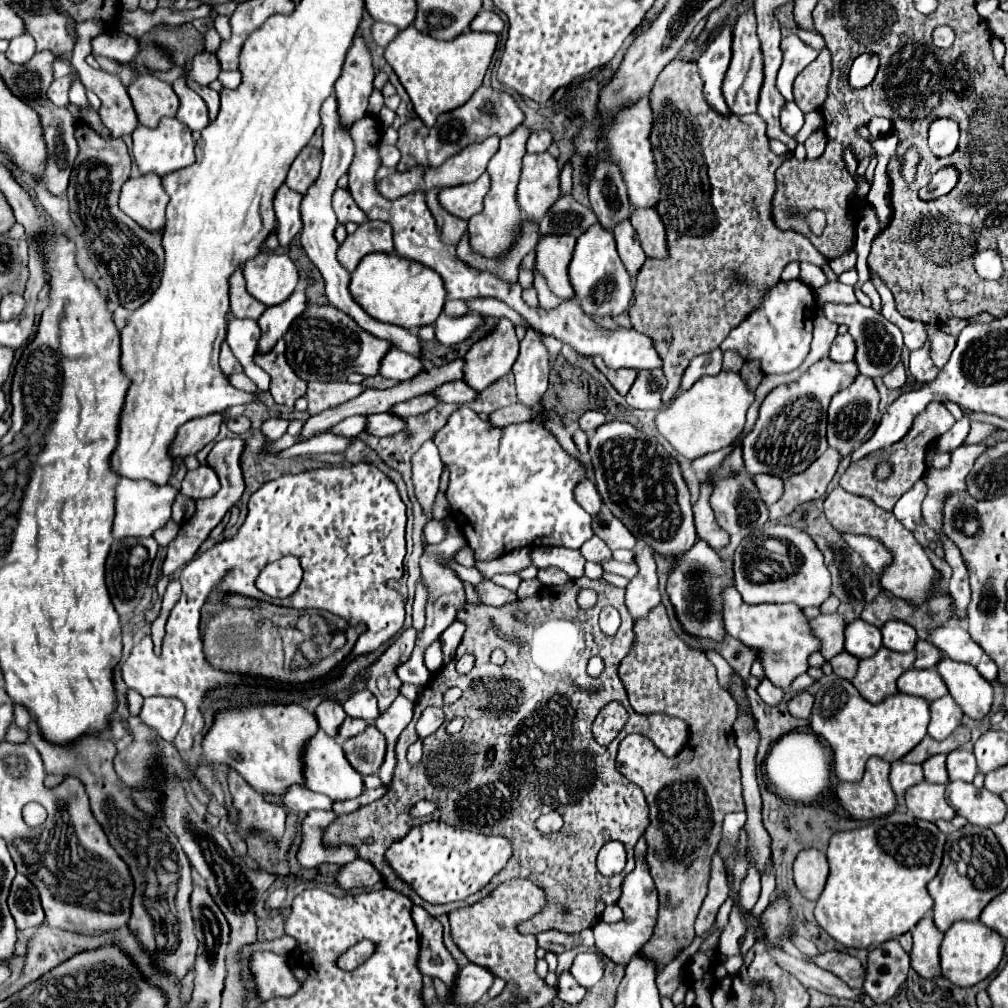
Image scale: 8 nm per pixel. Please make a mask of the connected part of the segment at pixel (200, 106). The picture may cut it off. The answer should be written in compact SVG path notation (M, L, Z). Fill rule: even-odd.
M177 78L173 82L173 90L181 100L179 112L177 112L177 120L187 124L191 130L203 130L209 124L209 116L207 116L207 104L203 102L203 98L199 94L195 94L181 78Z

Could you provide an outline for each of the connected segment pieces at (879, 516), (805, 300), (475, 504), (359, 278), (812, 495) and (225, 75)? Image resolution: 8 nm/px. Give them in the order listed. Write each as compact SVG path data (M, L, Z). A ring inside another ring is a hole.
M837 486L833 492L827 494L825 498L825 516L827 520L831 520L831 524L835 524L835 528L839 528L839 532L845 534L863 534L863 536L871 536L875 540L879 540L891 554L893 560L891 564L883 570L881 586L883 590L891 592L893 596L905 598L913 604L921 604L927 600L929 596L929 586L931 580L939 578L937 570L933 568L927 552L923 550L923 546L915 540L913 532L907 530L895 516L893 512L887 512L879 506L873 504L873 500L865 498L865 496L855 496L855 494L847 494L841 486Z
M801 280L779 282L763 304L753 310L737 328L723 340L721 350L737 350L745 360L761 360L765 374L785 374L797 370L809 354L811 330L816 312L814 292Z
M461 406L449 416L447 424L433 440L439 448L443 464L449 468L447 500L451 516L457 520L467 544L473 548L475 560L501 558L503 554L523 546L581 548L581 544L593 536L591 516L577 504L573 494L575 486L587 480L587 468L581 460L567 454L543 424L523 422L497 428L491 422L481 420L471 408Z
M369 254L357 270L351 274L351 294L359 306L381 322L397 324L407 330L415 330L433 324L445 304L445 286L437 272L419 262L399 258L397 254Z
M829 448L805 472L791 476L785 482L785 494L775 504L769 506L769 520L783 518L783 516L791 514L799 504L821 498L825 494L831 478L835 476L841 460L843 460L843 456L837 450Z
M221 70L221 72L219 72L219 82L221 82L225 88L237 88L237 86L239 86L239 80L241 80L239 70L231 70L231 72Z

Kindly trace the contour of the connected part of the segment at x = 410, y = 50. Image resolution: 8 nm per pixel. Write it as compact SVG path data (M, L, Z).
M409 26L401 30L385 48L385 58L411 96L417 116L427 126L433 126L439 114L463 106L481 86L483 76L495 54L497 40L499 38L495 34L473 30L467 30L453 40L435 40L419 32L415 26Z

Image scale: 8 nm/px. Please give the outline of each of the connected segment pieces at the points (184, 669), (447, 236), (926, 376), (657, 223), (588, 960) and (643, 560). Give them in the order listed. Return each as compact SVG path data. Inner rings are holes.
M359 462L359 464L353 464L353 466L349 466L349 468L319 468L319 470L309 470L309 472L301 472L301 474L287 474L287 476L281 476L281 478L277 478L277 480L267 482L263 488L259 488L259 490L251 496L251 500L249 500L249 514L247 514L247 520L245 520L245 524L239 528L237 536L233 536L233 538L229 538L229 540L223 540L221 544L213 546L213 548L207 550L205 554L199 554L195 560L191 560L191 562L183 568L181 578L179 578L179 580L181 580L181 586L183 586L183 594L181 594L179 602L173 606L173 610L171 610L171 614L169 614L169 620L167 620L167 634L165 634L165 638L163 638L163 654L161 654L161 656L155 656L155 654L153 654L153 642L151 642L151 638L149 638L149 636L143 638L143 640L133 648L133 652L131 652L131 656L127 658L127 662L123 664L123 680L125 680L125 684L127 684L129 688L137 690L143 698L161 694L161 696L173 696L173 698L179 698L179 700L185 704L185 710L187 710L187 712L185 712L185 722L183 722L181 732L179 732L177 738L175 738L175 748L177 748L179 752L189 750L191 744L193 744L193 736L195 736L197 732L201 732L201 728L203 728L203 716L201 716L201 710L199 710L201 698L205 696L205 692L207 692L209 688L221 686L223 680L225 680L225 674L219 672L217 668L213 668L213 666L205 660L205 652L203 652L203 646L201 646L201 630L199 630L201 608L203 608L203 604L205 604L205 598L209 598L209 592L211 592L215 586L219 586L221 592L239 592L239 594L243 594L243 596L261 598L261 600L275 602L275 604L279 604L279 606L289 606L289 608L299 608L299 610L303 610L303 608L319 608L319 610L327 610L327 612L333 612L333 614L345 618L349 624L365 622L367 626L371 626L371 624L375 624L373 620L383 618L383 612L385 612L385 616L387 616L387 610L391 612L393 604L401 598L399 592L393 592L393 590L387 586L387 580L393 580L393 578L401 578L401 576L403 576L403 558L405 558L405 522L407 522L407 516L405 516L405 504L403 504L403 500L399 498L397 486L395 486L395 484L393 484L393 482L391 482L391 480L377 468L377 466L373 466L373 464L363 464L363 462ZM285 554L291 554L291 556L297 556L297 558L299 558L301 568L303 568L303 580L301 580L301 584L299 584L299 590L297 590L293 596L287 596L287 598L275 598L275 600L273 600L271 596L263 594L263 592L255 586L255 580L257 580L261 568L265 568L269 562L279 560L279 558L285 556Z
M431 188L427 190L427 206L431 208L431 214L435 216L437 224L439 224L439 230L441 230L441 236L443 240L447 240L447 244L457 244L459 242L459 236L463 236L463 232L467 230L467 222L449 214L437 200L437 194L439 194L439 188Z
M925 342L919 350L913 350L911 358L909 358L909 372L919 382L931 382L939 374L937 366L933 364L933 360L929 356L929 350L931 350L931 346L929 346L929 342Z
M637 208L631 214L631 224L637 230L641 246L649 258L659 258L667 254L665 228L653 208Z
M583 952L575 956L575 962L569 970L573 974L573 978L583 986L583 988L591 988L595 986L601 976L603 976L603 962L599 954L591 954L591 952Z
M649 546L635 552L635 564L639 568L637 576L629 580L627 584L627 596L625 604L633 618L647 616L655 604L661 602L659 586L657 586L657 574L655 574L655 556Z

